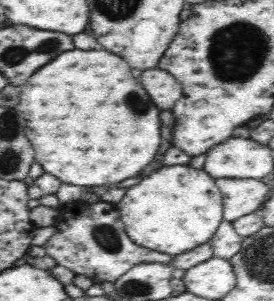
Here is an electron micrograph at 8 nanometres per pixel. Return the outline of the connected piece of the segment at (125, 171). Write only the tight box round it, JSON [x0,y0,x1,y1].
[18,50,162,186]

